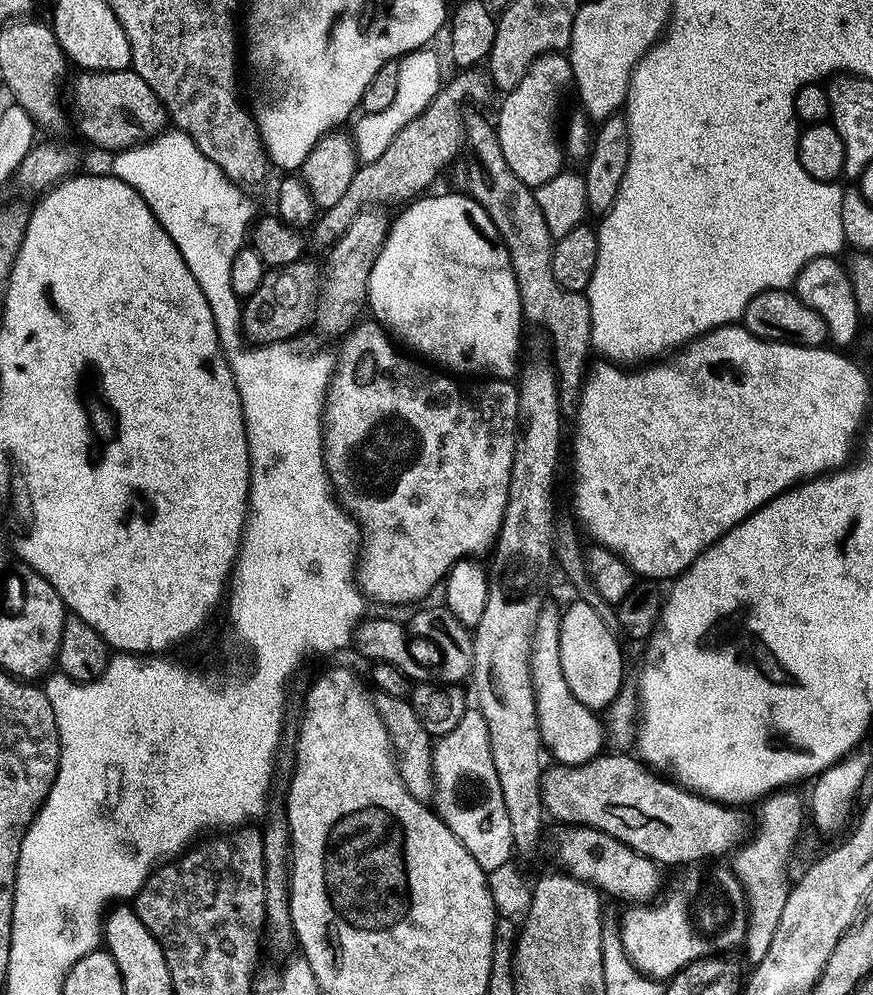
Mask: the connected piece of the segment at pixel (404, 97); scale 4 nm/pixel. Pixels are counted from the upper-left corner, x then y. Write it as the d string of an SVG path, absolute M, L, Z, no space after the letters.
M430 48L405 53L399 59L398 87L393 102L382 112L363 113L354 130L352 129L357 159L366 164L377 159L386 150L386 147L390 146L394 135L398 134L402 126L408 125L424 112L441 87L440 62L436 53L430 51Z

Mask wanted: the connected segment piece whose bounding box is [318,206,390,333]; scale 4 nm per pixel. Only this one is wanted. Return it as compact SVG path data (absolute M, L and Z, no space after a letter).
M380 206L365 208L346 226L343 234L332 244L328 253L328 265L322 268L324 281L318 284L318 324L328 332L351 329L361 319L360 311L365 311L368 303L368 283L370 270L388 237L390 216Z

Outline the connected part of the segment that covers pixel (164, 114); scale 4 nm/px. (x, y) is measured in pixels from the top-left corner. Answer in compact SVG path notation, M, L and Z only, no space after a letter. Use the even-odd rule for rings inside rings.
M128 68L113 72L84 70L79 75L72 84L72 104L80 119L80 132L88 136L90 143L100 148L123 150L137 137L151 138L165 131L169 123L168 112L154 90L150 90L150 86L146 86L136 72ZM136 132L140 136L136 136Z

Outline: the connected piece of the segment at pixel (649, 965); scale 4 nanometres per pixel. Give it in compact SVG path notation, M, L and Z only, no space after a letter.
M735 875L724 876L717 882L716 896L720 900L708 896L696 900L700 896L700 880L696 876L678 877L676 885L662 896L655 902L625 907L628 909L624 920L619 921L624 953L644 976L671 978L695 960L728 954L731 948L739 949L743 945L748 913L742 903L742 885Z

